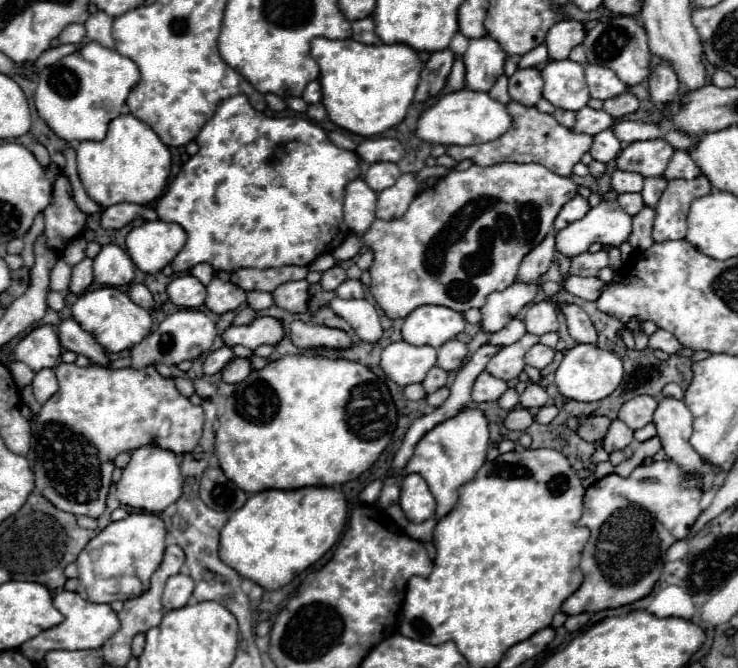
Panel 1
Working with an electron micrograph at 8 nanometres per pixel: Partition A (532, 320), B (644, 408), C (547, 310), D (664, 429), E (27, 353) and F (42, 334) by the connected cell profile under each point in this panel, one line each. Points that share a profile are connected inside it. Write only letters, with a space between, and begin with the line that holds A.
A C
B
D
E F

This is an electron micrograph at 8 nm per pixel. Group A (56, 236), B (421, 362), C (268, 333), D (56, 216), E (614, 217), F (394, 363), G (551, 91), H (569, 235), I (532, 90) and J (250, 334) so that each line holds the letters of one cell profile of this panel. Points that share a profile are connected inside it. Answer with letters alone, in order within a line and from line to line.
A D
B F
C J
E H
G
I

